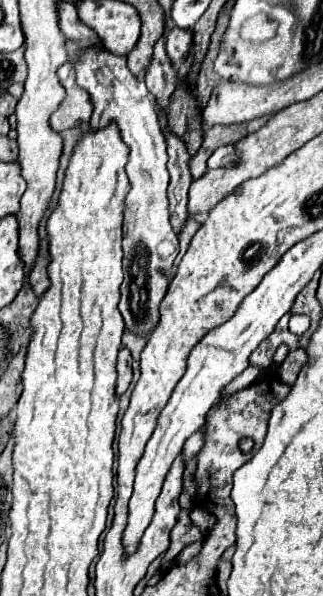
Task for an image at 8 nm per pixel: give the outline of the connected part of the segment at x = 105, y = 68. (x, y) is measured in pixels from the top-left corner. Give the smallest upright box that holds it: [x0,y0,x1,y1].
[65,39,179,339]

